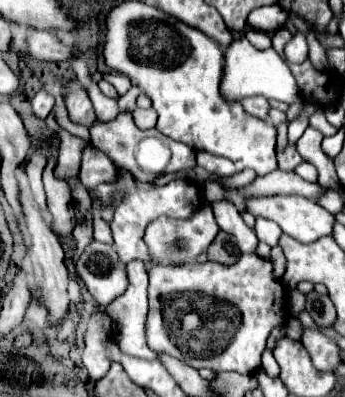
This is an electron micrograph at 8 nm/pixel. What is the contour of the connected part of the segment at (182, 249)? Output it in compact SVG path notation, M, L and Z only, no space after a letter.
M205 205L191 219L185 219L185 221L171 219L171 217L159 217L147 227L145 243L149 245L151 257L163 263L183 263L183 261L195 261L209 247L209 243L215 239L217 233L219 233L219 225L213 217L213 209Z

